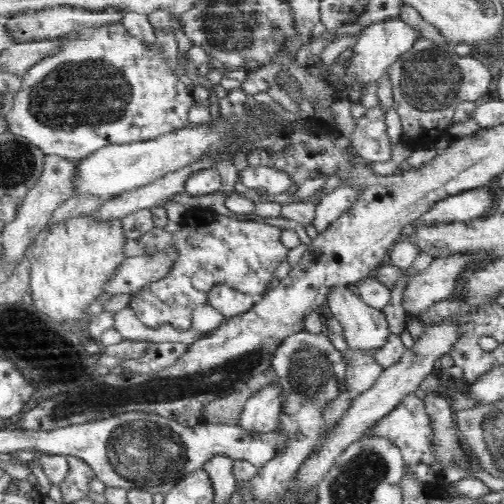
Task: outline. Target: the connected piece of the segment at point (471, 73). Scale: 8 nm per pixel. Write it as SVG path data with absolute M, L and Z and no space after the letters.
M420 36L387 72L393 89L395 112L401 118L401 135L412 150L433 146L446 135L460 103L472 101L477 104L488 97L488 86L492 80L490 70L472 54L459 56L452 47L435 44Z

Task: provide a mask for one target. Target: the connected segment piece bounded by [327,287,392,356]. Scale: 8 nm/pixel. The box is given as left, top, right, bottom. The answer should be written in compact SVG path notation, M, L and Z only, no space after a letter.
M349 287L333 288L327 297L331 314L339 320L344 329L344 339L348 343L348 349L364 352L367 356L374 356L374 353L384 347L392 332L385 314L380 309L367 306Z

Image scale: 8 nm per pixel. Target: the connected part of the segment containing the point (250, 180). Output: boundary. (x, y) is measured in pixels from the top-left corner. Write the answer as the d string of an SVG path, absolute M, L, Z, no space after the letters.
M247 166L240 172L239 178L244 186L266 196L285 193L294 184L287 172L274 167Z

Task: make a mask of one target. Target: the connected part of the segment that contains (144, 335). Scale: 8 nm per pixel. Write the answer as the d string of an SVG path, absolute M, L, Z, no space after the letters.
M130 306L119 310L115 314L114 328L126 341L150 343L181 343L192 345L196 340L208 336L202 332L197 332L192 327L189 330L176 330L172 325L161 328L150 328L146 326Z

